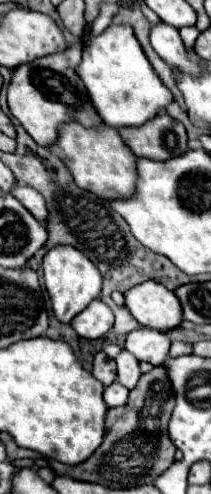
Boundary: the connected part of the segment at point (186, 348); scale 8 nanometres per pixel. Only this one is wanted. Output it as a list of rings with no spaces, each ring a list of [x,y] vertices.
[[[173,342],[171,344],[171,352],[169,352],[169,358],[177,358],[177,356],[183,356],[183,354],[191,354],[191,350],[193,350],[193,344],[189,344],[189,342]]]

